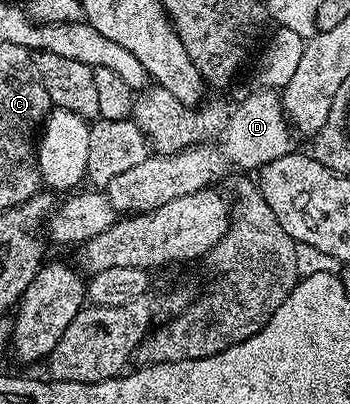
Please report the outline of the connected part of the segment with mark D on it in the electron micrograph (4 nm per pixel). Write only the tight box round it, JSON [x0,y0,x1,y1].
[107,89,294,216]

